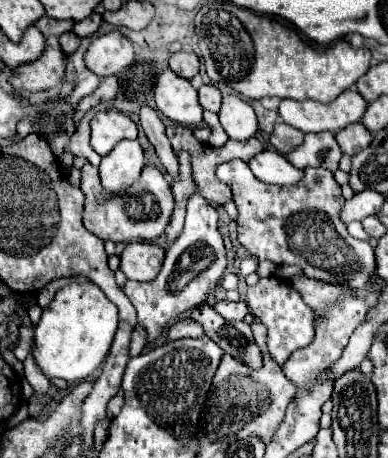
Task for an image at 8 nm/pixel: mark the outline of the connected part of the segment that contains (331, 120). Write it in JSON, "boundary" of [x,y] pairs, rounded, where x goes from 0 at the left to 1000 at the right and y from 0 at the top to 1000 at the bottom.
{"boundary":[[[887,197],[866,218],[830,227],[814,218],[727,218],[722,223],[722,258],[778,284],[794,288],[835,288],[851,284],[866,293],[866,284],[881,284],[887,275],[923,266],[933,249],[943,245],[943,218],[918,197]]]}

